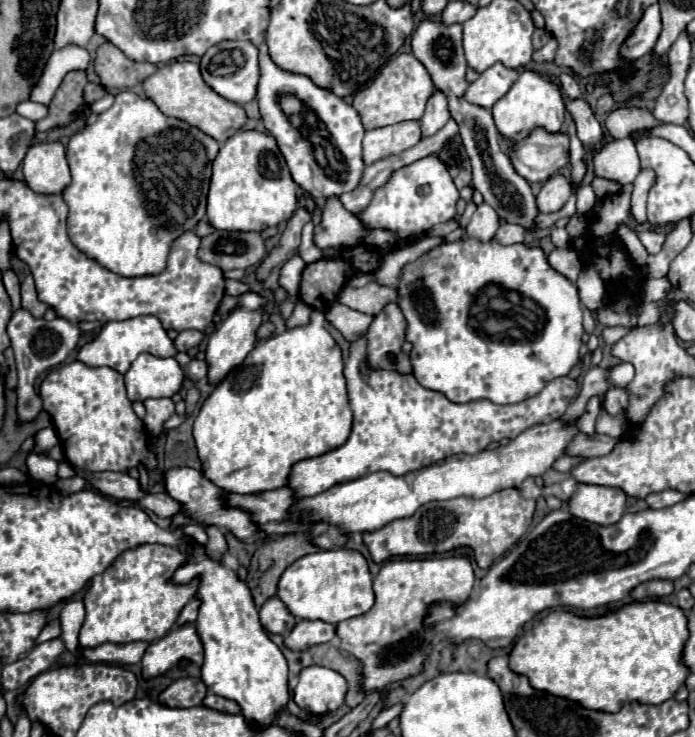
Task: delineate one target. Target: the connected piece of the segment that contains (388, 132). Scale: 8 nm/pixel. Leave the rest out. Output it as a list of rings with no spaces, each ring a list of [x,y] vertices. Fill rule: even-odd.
[[[402,121],[396,125],[366,131],[362,141],[364,163],[372,165],[382,157],[402,153],[404,149],[414,147],[420,139],[422,139],[422,133],[420,133],[418,121]]]

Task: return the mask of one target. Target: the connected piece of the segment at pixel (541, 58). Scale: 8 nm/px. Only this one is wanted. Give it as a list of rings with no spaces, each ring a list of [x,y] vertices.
[[[550,37],[550,41],[542,47],[542,49],[538,49],[538,51],[534,51],[534,55],[532,55],[532,59],[536,61],[536,63],[544,63],[544,61],[552,61],[554,59],[554,53],[556,53],[556,39],[554,37]]]

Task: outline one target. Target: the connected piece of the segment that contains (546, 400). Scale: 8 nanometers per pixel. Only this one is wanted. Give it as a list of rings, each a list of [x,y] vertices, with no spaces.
[[[358,339],[350,343],[350,357],[346,361],[346,381],[348,381],[348,403],[354,415],[354,425],[348,441],[320,457],[304,459],[292,465],[288,475],[288,485],[294,491],[294,497],[312,497],[316,493],[324,493],[326,489],[346,483],[352,479],[360,479],[368,473],[376,471],[388,471],[394,477],[402,477],[408,471],[416,471],[428,465],[434,465],[436,461],[456,455],[456,453],[478,453],[480,449],[486,449],[492,443],[500,443],[502,439],[518,437],[524,429],[530,429],[532,425],[540,425],[540,421],[554,421],[560,417],[570,401],[578,393],[578,385],[570,377],[558,377],[550,381],[536,397],[528,397],[528,401],[520,401],[516,405],[496,405],[490,401],[468,401],[468,403],[452,403],[442,393],[424,389],[414,375],[400,375],[396,371],[370,371],[364,367],[364,353],[366,353],[366,339]]]

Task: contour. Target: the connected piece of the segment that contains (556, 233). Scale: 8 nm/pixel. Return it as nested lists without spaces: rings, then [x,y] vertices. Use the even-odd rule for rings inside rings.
[[[552,227],[552,229],[550,229],[550,239],[552,239],[552,243],[554,243],[556,247],[566,247],[566,245],[570,245],[570,235],[568,235],[566,229]]]

